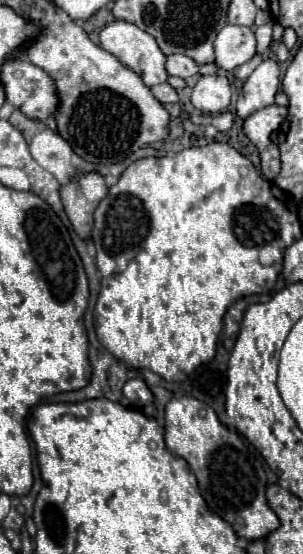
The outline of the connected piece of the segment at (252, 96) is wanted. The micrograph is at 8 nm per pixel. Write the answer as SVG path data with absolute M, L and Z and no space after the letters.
M263 60L243 84L237 98L237 116L245 120L259 108L275 104L275 94L281 84L280 67L273 60Z

